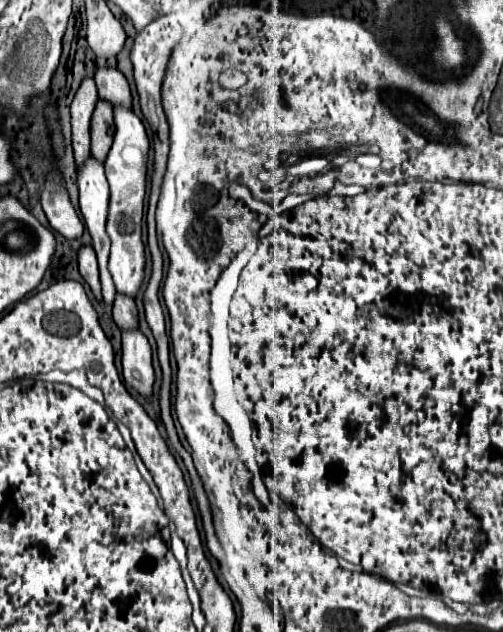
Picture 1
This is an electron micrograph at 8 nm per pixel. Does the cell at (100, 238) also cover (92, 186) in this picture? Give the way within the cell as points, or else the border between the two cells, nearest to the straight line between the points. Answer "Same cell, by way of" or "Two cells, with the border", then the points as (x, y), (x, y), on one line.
Same cell, by way of (93, 212)

